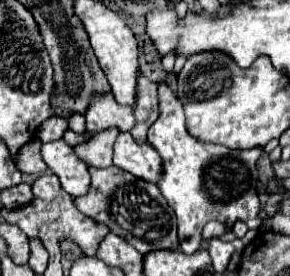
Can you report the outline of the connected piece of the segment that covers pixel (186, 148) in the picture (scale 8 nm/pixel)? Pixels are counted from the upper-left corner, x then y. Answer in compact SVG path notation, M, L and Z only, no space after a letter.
M159 83L159 117L155 123L151 123L147 141L163 159L163 171L157 187L177 215L179 249L183 253L193 253L199 249L201 231L211 219L229 223L229 227L237 219L245 221L249 229L257 229L261 225L261 219L257 219L259 197L255 163L261 157L263 147L237 151L219 143L197 141L197 137L189 135L185 129L183 107L167 83Z

